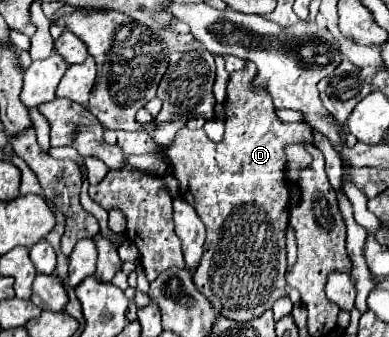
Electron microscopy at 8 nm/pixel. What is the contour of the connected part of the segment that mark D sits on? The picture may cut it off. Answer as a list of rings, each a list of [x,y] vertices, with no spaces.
[[[245,61],[245,69],[229,75],[227,85],[227,121],[225,135],[219,143],[211,141],[203,129],[191,131],[183,127],[171,145],[165,149],[159,147],[145,131],[105,131],[105,141],[119,145],[127,155],[145,155],[145,153],[161,153],[167,161],[171,173],[179,181],[181,197],[195,207],[197,215],[207,227],[205,253],[199,265],[191,271],[191,277],[199,291],[211,301],[211,305],[227,319],[233,321],[249,321],[259,317],[263,311],[271,309],[275,299],[287,293],[285,281],[285,229],[289,221],[289,193],[285,179],[285,155],[283,147],[287,143],[313,143],[311,127],[307,123],[283,123],[267,95],[265,87],[255,85],[255,63]]]

